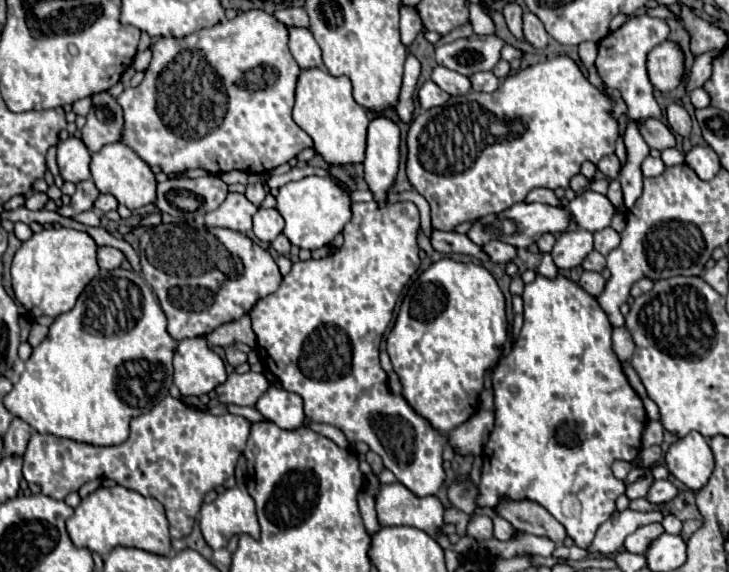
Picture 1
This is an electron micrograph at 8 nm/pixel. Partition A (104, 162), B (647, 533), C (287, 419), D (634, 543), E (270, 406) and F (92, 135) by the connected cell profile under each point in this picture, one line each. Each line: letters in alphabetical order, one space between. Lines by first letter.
A
B D
C E
F

